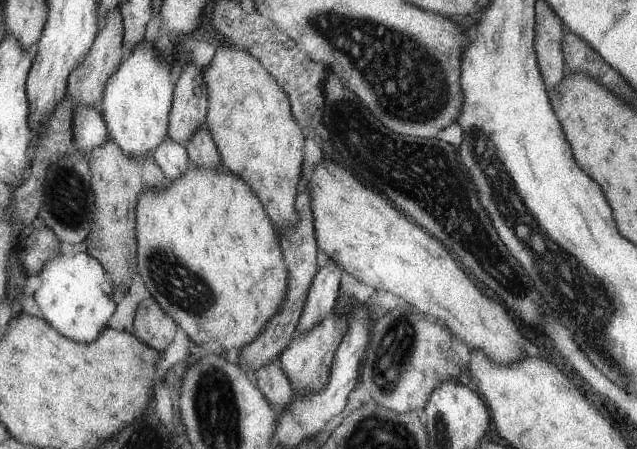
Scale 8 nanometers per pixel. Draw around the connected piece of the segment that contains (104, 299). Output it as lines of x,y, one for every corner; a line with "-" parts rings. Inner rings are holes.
88,253
56,255
51,258
38,275
40,288
34,298
41,310
41,318
53,325
62,336
78,343
88,344
96,340
109,326
109,320
117,311
117,299
112,278
101,261

